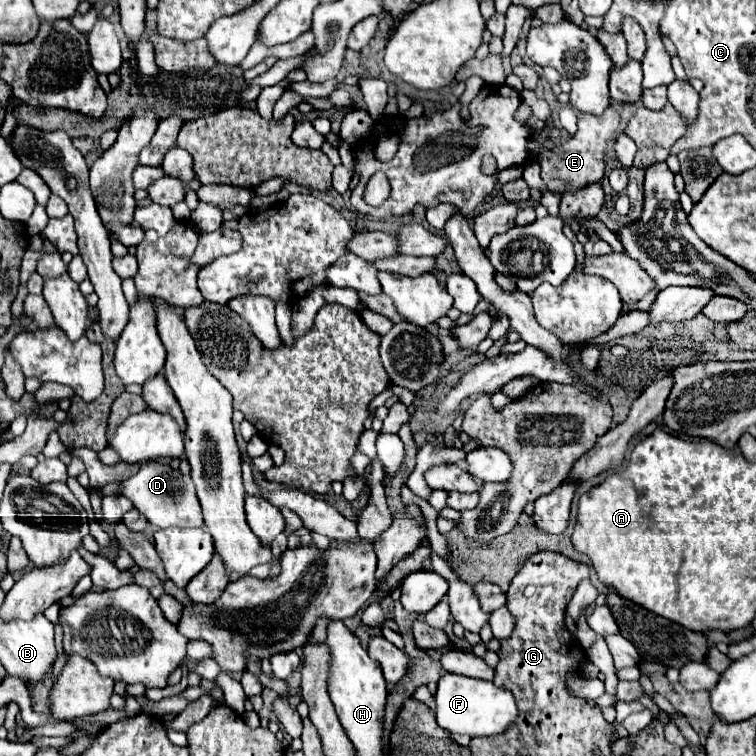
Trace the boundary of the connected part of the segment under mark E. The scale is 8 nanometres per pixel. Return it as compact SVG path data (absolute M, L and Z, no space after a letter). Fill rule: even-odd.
M612 107L606 109L602 115L580 115L578 117L578 133L564 141L554 145L552 149L542 149L538 155L538 163L542 167L540 177L544 179L548 191L552 193L566 193L576 191L592 183L600 183L604 177L604 147L606 141L610 141L618 131L620 115Z

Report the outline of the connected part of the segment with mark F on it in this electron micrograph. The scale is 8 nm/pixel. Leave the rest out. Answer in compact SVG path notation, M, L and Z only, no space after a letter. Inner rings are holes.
M444 673L436 691L436 721L442 729L458 735L488 737L502 733L516 717L516 701L506 691L490 681L470 679L464 675Z

